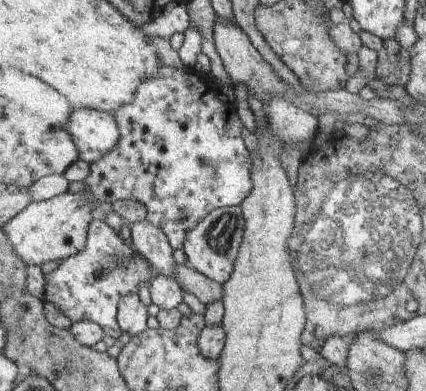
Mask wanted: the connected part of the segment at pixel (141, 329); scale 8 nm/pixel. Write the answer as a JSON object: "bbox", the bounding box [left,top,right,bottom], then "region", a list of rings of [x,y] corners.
{"bbox":[117,293,148,336],"region":[[[136,293],[127,295],[119,303],[117,320],[124,333],[132,336],[143,334],[148,329],[148,317],[148,308]]]}

